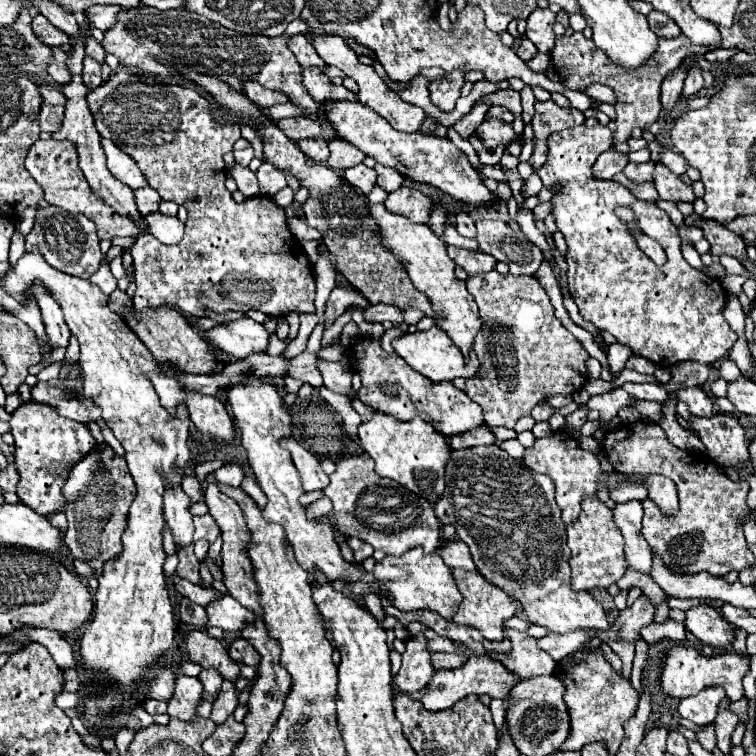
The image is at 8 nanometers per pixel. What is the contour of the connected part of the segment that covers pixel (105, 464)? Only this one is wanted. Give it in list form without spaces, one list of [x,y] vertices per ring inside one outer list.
[[[100,446],[100,450],[90,452],[72,468],[62,494],[68,500],[64,508],[68,518],[66,548],[76,560],[86,562],[92,568],[92,574],[98,578],[98,574],[104,572],[104,564],[120,554],[120,538],[124,534],[128,508],[136,494],[132,476],[128,476],[126,460],[116,456],[110,446]]]

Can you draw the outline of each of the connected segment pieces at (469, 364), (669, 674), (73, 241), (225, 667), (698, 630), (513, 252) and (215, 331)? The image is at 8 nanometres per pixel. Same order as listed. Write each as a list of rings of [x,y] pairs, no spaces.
[[[430,328],[428,332],[414,332],[414,334],[404,334],[402,338],[396,338],[392,342],[394,350],[406,360],[408,366],[412,366],[416,372],[420,372],[422,376],[426,376],[432,382],[452,382],[454,378],[474,378],[480,376],[480,362],[474,352],[471,350],[468,360],[464,360],[460,348],[456,348],[456,344],[452,344],[450,336],[446,332],[442,332],[440,328]]]
[[[676,644],[674,648],[668,650],[668,656],[666,656],[664,668],[662,668],[662,676],[660,676],[660,684],[668,696],[676,696],[676,698],[694,696],[706,686],[722,686],[730,700],[740,700],[744,696],[742,680],[744,680],[748,668],[750,668],[750,656],[748,654],[726,652],[720,656],[706,658],[706,656],[698,654],[694,648],[686,648],[686,646]]]
[[[56,206],[36,210],[34,228],[26,236],[26,250],[32,250],[32,246],[38,246],[38,250],[50,266],[78,278],[90,278],[98,270],[102,260],[100,240],[96,236],[94,222],[84,214],[70,214]]]
[[[192,630],[184,638],[184,652],[190,662],[200,664],[202,668],[214,668],[226,680],[236,680],[240,674],[240,666],[228,656],[226,644],[208,636],[206,632]]]
[[[698,604],[690,610],[686,610],[684,626],[688,632],[692,632],[700,642],[716,648],[730,648],[734,640],[732,626],[720,616],[720,612],[712,606]]]
[[[478,220],[478,244],[480,250],[492,254],[498,262],[508,264],[514,276],[534,276],[544,256],[536,244],[532,244],[524,232],[512,230],[506,222]]]
[[[246,316],[214,326],[204,334],[204,338],[214,348],[234,356],[236,360],[242,360],[252,352],[264,352],[264,348],[268,346],[268,332],[264,330],[264,326]]]

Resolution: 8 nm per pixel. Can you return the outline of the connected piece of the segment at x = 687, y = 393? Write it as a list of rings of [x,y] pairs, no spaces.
[[[700,386],[680,390],[678,392],[678,398],[688,404],[688,410],[690,410],[692,416],[708,418],[708,416],[714,414],[714,404],[712,404],[712,400],[708,398],[708,394]]]

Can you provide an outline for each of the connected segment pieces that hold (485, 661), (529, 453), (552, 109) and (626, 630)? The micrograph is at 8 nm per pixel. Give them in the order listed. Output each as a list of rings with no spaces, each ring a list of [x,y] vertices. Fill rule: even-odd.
[[[476,656],[476,658],[468,658],[460,668],[454,670],[438,670],[436,676],[432,676],[432,680],[428,682],[428,690],[422,696],[422,706],[430,712],[438,712],[438,710],[446,710],[452,704],[456,704],[458,700],[470,696],[470,694],[488,694],[490,698],[506,698],[508,692],[512,690],[512,686],[518,682],[518,678],[514,674],[510,674],[502,662],[490,658],[490,656]]]
[[[552,432],[550,436],[536,440],[532,448],[526,448],[524,464],[530,470],[540,472],[540,474],[548,474],[554,480],[554,484],[556,484],[556,502],[558,502],[558,506],[562,510],[564,524],[572,524],[572,522],[578,520],[580,500],[586,498],[586,496],[594,496],[596,494],[596,490],[598,490],[596,478],[598,476],[608,478],[608,488],[610,490],[616,488],[620,484],[620,480],[622,480],[622,474],[612,474],[612,476],[602,474],[596,454],[582,450],[572,436],[566,436],[566,434],[560,436],[560,432]]]
[[[552,100],[548,102],[536,102],[536,114],[532,118],[534,128],[534,154],[530,158],[532,168],[538,170],[544,164],[544,158],[548,154],[546,140],[552,132],[560,132],[564,128],[580,126],[584,122],[584,114],[576,108],[560,108]]]
[[[640,596],[632,608],[626,608],[620,612],[620,616],[616,618],[616,624],[612,624],[612,628],[608,632],[596,632],[596,636],[600,636],[602,640],[626,640],[626,642],[636,642],[636,638],[640,636],[640,628],[648,626],[654,620],[654,612],[656,606],[650,602],[648,596]]]

